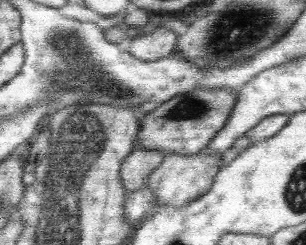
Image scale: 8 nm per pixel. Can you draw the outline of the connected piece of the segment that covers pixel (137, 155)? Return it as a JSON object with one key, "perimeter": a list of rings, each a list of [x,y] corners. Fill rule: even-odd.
{"perimeter":[[[144,146],[135,147],[129,157],[123,161],[121,177],[126,184],[127,193],[137,191],[146,185],[146,178],[162,164],[166,152],[162,150],[149,150]]]}

